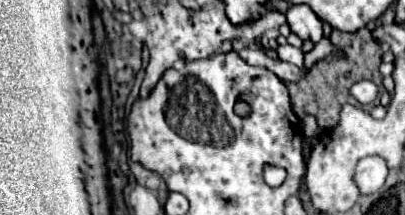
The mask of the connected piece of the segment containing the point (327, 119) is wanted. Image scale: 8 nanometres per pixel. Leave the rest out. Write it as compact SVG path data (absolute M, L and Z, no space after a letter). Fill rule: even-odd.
M367 28L355 32L355 34L345 34L339 30L333 30L329 40L335 44L335 48L339 48L341 54L329 54L325 56L321 62L317 62L299 82L283 82L287 84L289 96L291 96L291 106L293 112L303 118L307 114L313 114L317 118L319 128L335 128L335 124L339 122L339 110L343 104L347 104L351 100L351 104L355 102L349 94L349 88L359 82L359 80L371 80L377 86L381 86L381 72L379 72L379 64L381 64L381 44L371 36L371 32Z

